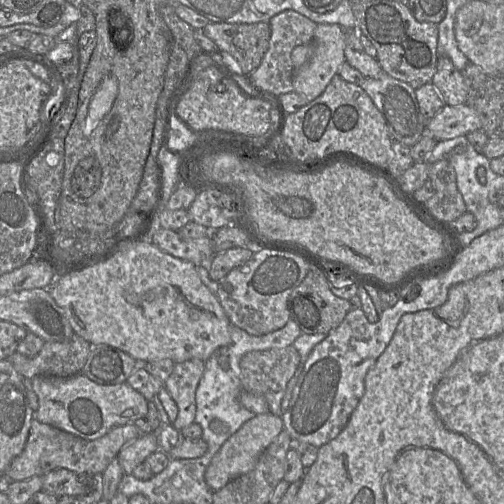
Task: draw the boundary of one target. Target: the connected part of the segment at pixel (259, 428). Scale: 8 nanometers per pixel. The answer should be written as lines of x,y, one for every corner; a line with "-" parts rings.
272,413
256,414
231,435
213,456
205,471
205,482
216,492
231,480
250,472
259,457
284,429
281,416

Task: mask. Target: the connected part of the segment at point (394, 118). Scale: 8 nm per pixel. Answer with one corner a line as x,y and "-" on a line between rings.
384,72
380,77
364,78
360,87
368,94
384,116
392,140
409,147
414,146
422,137
427,125
427,120
420,111
415,89

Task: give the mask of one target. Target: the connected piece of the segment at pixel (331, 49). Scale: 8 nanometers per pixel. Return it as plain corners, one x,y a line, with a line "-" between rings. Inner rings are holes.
317,24
310,44
293,49
291,60
295,71
292,77
294,92
305,97
307,104
320,96
345,62
346,30
338,24

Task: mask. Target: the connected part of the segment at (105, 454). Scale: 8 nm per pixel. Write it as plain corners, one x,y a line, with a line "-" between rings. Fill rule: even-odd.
33,418
22,453
15,457
4,473
11,481
44,476
55,469
68,469
77,475
102,474
120,450
142,433
134,424
116,426
101,438
87,440

